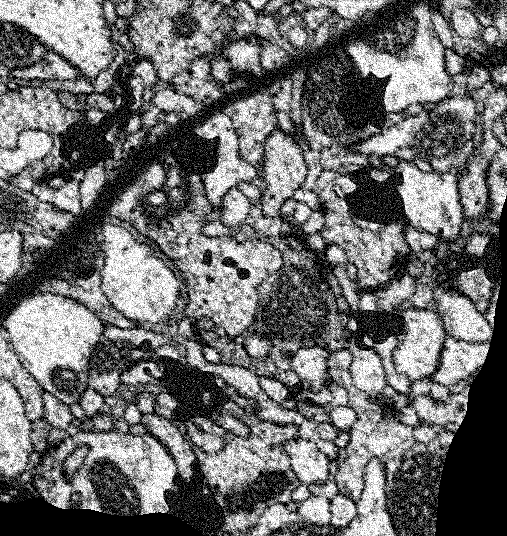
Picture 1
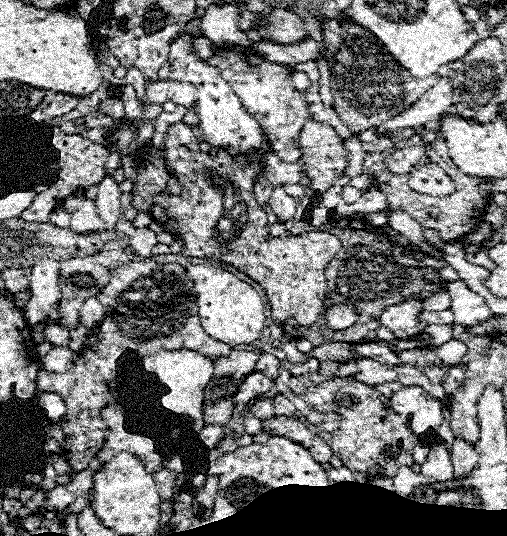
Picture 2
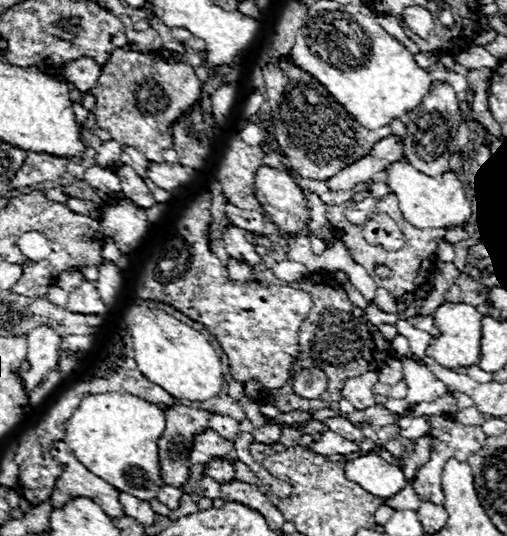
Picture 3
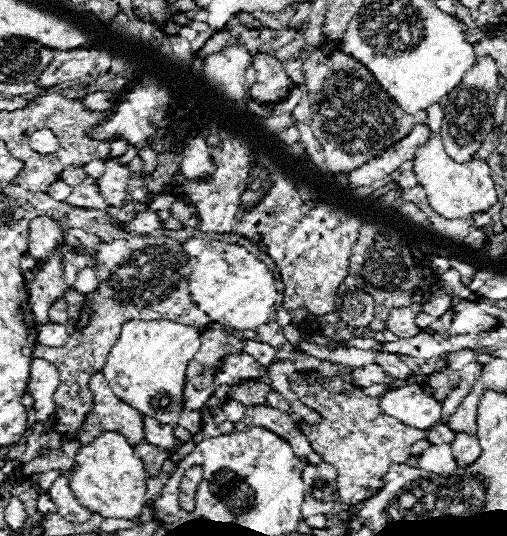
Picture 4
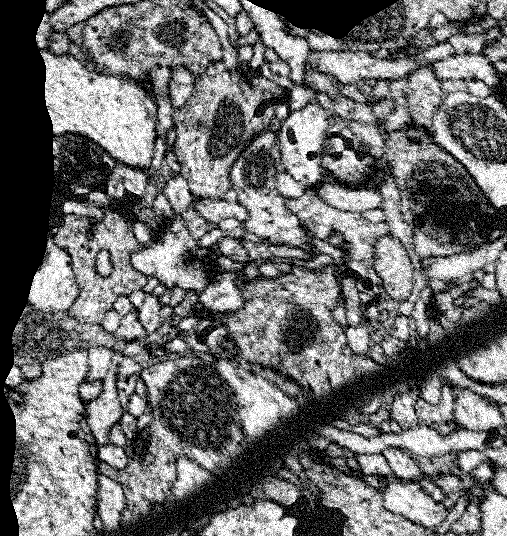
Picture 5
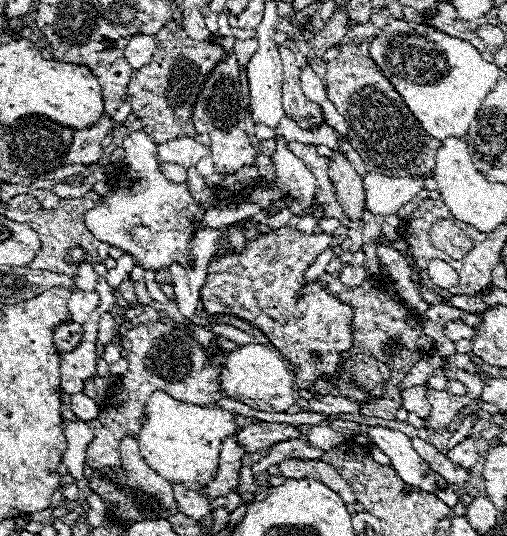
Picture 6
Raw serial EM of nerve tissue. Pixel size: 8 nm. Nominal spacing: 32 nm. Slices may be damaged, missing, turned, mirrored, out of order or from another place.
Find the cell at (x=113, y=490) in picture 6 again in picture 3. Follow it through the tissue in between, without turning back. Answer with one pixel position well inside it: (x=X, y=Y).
(x=78, y=482)

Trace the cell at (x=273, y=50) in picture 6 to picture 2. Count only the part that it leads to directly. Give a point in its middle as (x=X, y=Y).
(x=219, y=25)

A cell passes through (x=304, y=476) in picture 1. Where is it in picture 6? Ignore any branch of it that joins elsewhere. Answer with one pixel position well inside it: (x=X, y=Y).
(x=413, y=470)

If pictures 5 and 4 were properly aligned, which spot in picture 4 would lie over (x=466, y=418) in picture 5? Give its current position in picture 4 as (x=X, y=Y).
(x=467, y=324)

